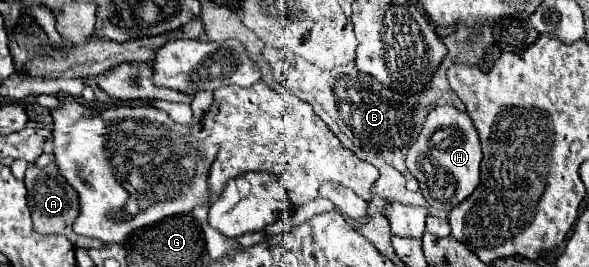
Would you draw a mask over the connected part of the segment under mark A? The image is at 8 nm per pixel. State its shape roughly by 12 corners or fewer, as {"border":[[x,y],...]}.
{"border":[[56,163],[30,165],[24,183],[34,231],[66,235],[74,247],[102,241],[72,231],[78,193]]}

